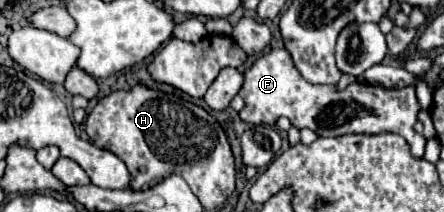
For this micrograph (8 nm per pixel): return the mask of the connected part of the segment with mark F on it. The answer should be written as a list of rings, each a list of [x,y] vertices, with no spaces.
[[[272,49],[270,53],[264,53],[248,71],[244,71],[244,87],[238,95],[246,101],[246,107],[240,111],[240,119],[252,125],[272,125],[282,115],[288,117],[296,129],[312,129],[318,137],[340,137],[348,133],[376,135],[388,131],[402,135],[414,157],[424,155],[426,139],[414,131],[420,103],[416,87],[412,85],[386,89],[380,85],[350,83],[344,91],[336,91],[334,85],[312,85],[292,65],[286,49]]]

